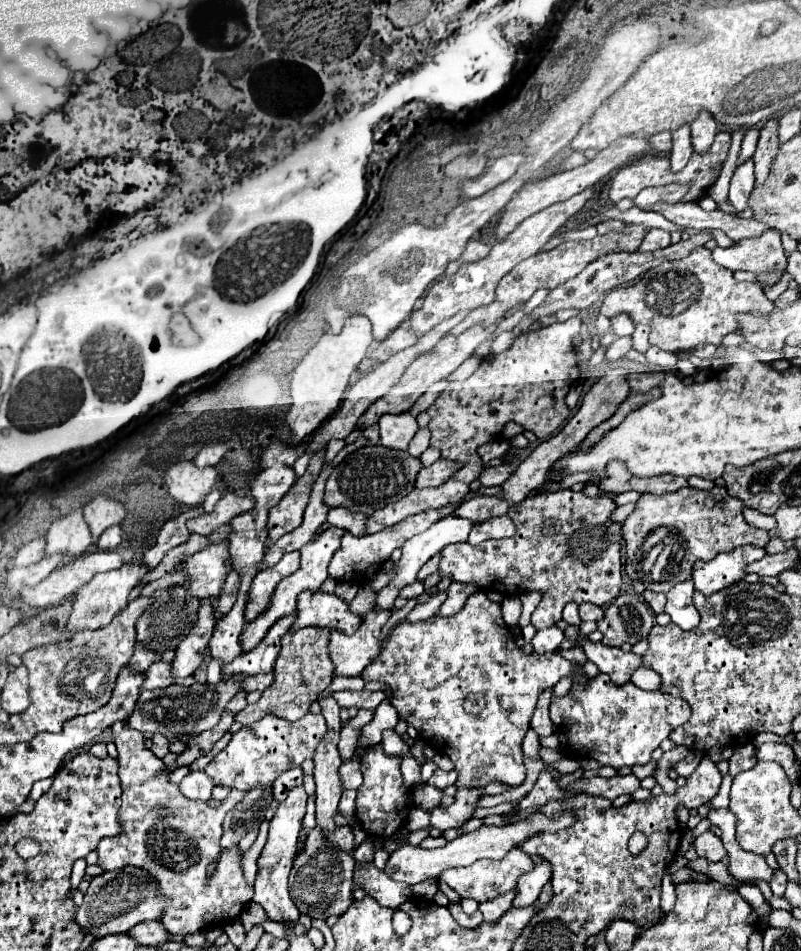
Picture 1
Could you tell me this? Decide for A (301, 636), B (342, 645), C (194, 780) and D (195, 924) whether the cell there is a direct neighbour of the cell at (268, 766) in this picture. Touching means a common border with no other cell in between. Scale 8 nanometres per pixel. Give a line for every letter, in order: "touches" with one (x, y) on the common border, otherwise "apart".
A: touches (277, 717)
B: apart
C: touches (210, 776)
D: touches (238, 788)

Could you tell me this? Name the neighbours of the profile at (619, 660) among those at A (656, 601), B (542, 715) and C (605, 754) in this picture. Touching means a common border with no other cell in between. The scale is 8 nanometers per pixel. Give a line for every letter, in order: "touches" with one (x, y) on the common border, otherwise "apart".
A: apart
B: apart
C: touches (612, 681)

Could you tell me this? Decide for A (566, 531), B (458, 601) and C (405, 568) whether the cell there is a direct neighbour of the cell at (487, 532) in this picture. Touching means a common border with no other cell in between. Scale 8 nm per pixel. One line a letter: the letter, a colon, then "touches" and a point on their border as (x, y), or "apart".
A: touches (497, 538)
B: apart
C: touches (469, 532)

